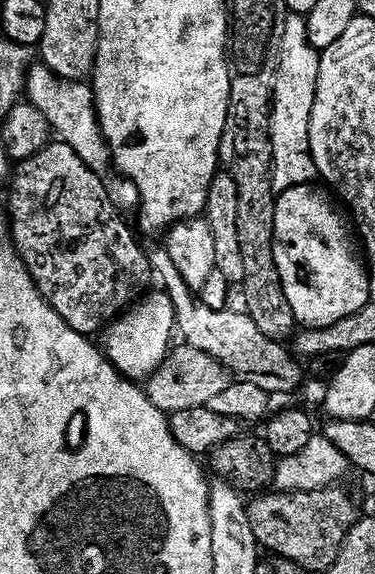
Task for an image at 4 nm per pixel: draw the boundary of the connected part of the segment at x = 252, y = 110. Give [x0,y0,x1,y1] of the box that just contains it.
[218,91,295,341]

